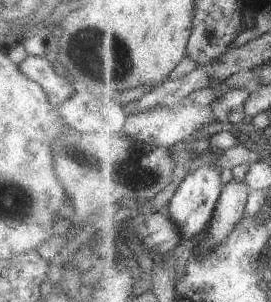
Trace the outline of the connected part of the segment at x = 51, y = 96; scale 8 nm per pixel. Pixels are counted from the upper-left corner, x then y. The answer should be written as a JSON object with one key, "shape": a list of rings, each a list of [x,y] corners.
{"shape":[[[26,56],[18,63],[18,68],[21,75],[36,83],[43,90],[51,105],[59,105],[75,92],[68,75],[59,77],[53,70],[51,62],[44,57]]]}

